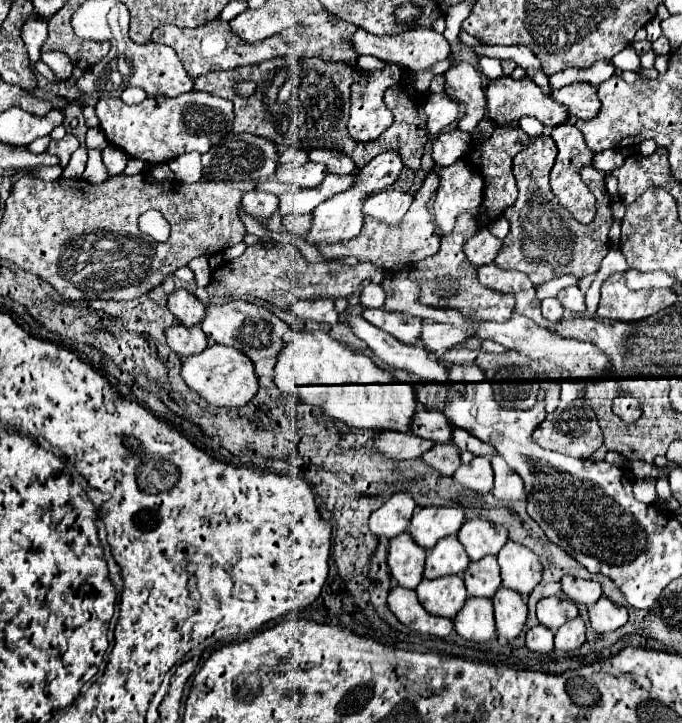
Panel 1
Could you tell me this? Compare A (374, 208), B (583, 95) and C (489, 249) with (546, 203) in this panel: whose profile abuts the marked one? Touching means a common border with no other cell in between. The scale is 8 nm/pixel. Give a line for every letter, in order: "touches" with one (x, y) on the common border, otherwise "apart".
A: apart
B: apart
C: touches (499, 251)

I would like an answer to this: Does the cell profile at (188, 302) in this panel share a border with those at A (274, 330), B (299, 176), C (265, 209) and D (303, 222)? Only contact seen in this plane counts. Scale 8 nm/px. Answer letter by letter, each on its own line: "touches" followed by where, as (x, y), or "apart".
A: touches (203, 316)
B: apart
C: apart
D: apart

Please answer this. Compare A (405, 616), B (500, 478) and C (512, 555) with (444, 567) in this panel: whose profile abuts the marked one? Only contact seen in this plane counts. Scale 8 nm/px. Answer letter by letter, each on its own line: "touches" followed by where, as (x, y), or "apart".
A: apart
B: apart
C: apart

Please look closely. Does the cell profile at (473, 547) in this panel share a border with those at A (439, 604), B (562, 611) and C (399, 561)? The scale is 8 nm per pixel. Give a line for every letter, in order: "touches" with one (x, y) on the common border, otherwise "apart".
A: apart
B: apart
C: apart

